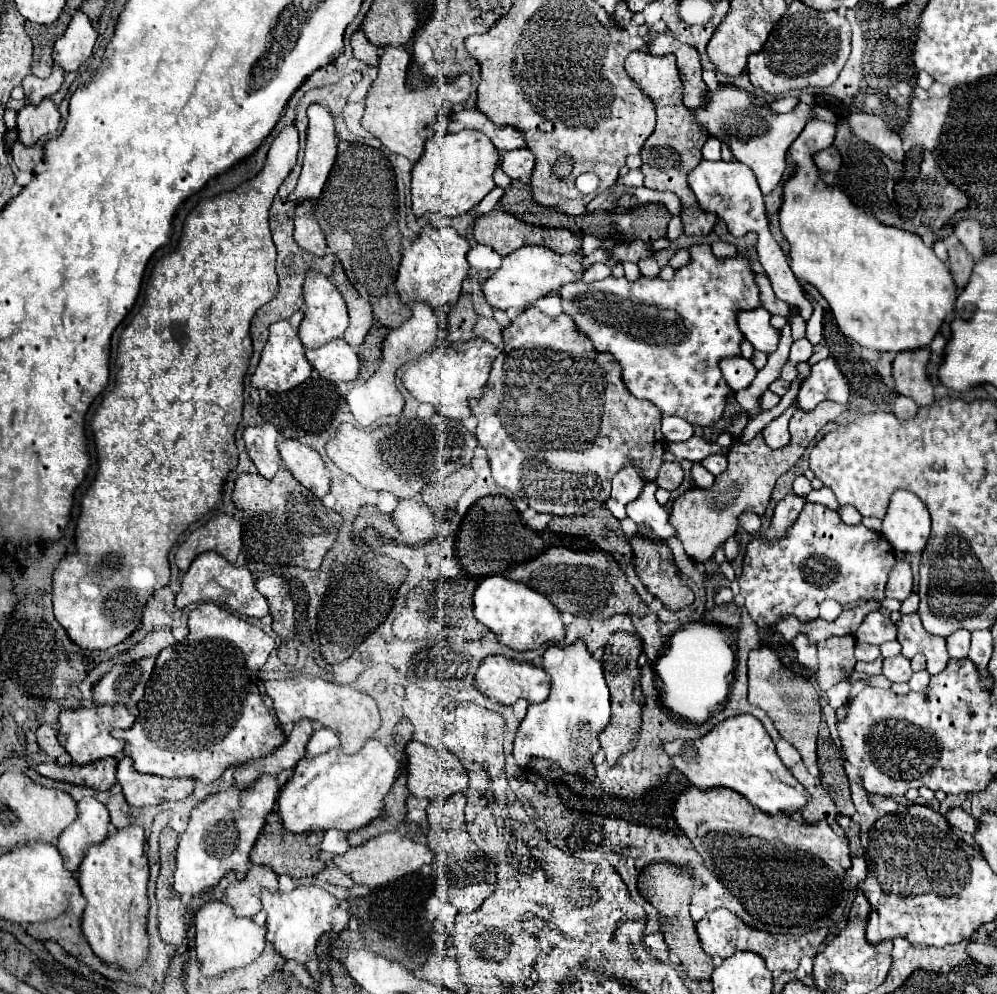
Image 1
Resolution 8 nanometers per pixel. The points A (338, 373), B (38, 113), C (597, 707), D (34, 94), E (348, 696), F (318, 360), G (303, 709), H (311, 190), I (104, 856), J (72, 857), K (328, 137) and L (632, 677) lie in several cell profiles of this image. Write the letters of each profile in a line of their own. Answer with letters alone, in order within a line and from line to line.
A F
B
C
D
E G
H K
I
J
L

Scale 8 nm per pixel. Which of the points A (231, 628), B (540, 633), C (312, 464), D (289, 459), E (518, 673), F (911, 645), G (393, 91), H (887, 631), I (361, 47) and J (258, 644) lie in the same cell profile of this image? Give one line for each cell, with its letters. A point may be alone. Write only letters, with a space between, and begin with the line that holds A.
A J
B
C D
E
F
G
H
I

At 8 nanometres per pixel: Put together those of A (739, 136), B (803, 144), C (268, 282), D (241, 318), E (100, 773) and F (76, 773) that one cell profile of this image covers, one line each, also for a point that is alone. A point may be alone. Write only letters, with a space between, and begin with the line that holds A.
A
B
C D
E F

